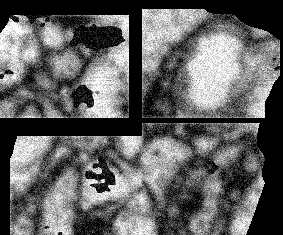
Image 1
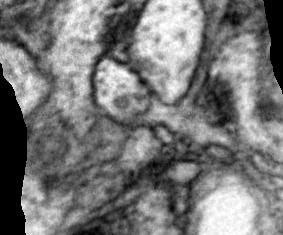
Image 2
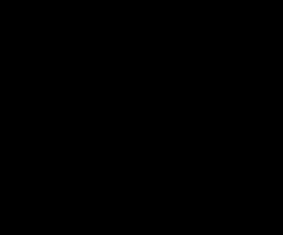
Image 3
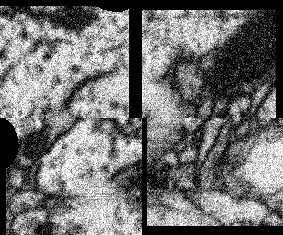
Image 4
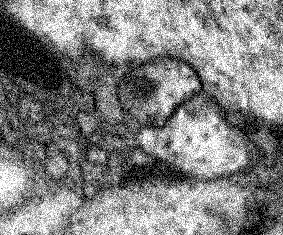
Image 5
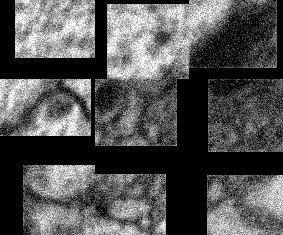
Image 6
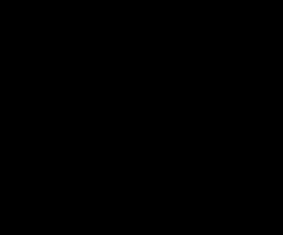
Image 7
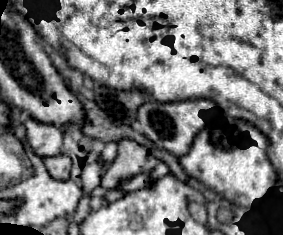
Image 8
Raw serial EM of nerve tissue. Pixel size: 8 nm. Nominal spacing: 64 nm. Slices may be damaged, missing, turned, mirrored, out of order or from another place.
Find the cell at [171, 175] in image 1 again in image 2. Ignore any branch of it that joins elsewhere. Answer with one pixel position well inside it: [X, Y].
[185, 117]

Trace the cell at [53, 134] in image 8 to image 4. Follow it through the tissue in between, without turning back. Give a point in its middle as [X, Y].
[236, 107]

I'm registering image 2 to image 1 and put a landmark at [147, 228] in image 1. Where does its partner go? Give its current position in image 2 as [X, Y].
[193, 41]

